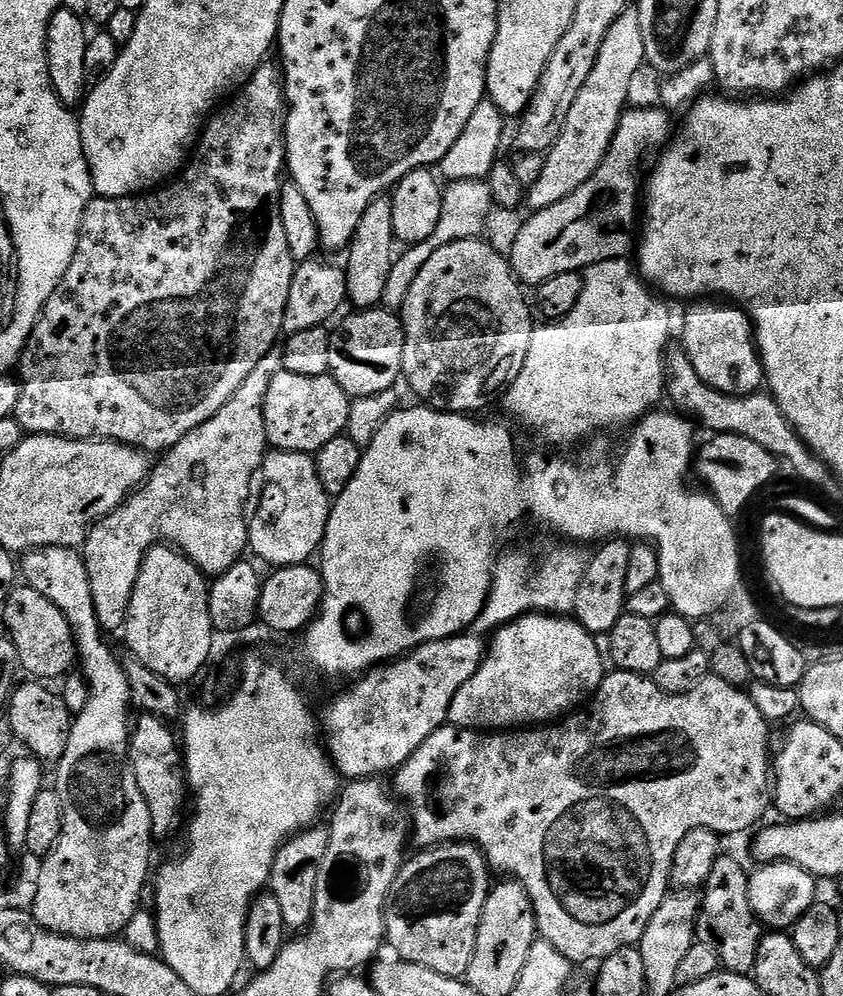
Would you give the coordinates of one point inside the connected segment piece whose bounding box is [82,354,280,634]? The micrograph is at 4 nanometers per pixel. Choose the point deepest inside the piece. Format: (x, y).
(195, 500)

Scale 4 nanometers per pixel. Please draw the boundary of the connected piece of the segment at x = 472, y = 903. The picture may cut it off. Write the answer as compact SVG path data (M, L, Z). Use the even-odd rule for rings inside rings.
M454 840L450 844L438 844L435 848L417 851L417 856L405 859L392 887L390 902L384 906L386 944L400 955L401 961L416 963L428 970L437 971L441 978L467 977L470 958L474 958L474 942L478 938L478 926L490 891L488 872L490 865L483 852L467 840Z

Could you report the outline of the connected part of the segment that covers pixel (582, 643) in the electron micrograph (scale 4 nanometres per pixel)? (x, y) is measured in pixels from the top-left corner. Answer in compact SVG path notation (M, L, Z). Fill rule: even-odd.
M532 620L507 625L506 632L498 635L489 645L485 660L474 678L462 686L455 694L454 701L450 702L447 721L453 727L493 732L548 724L583 705L600 688L607 675L608 664L593 633L577 620L528 621Z

